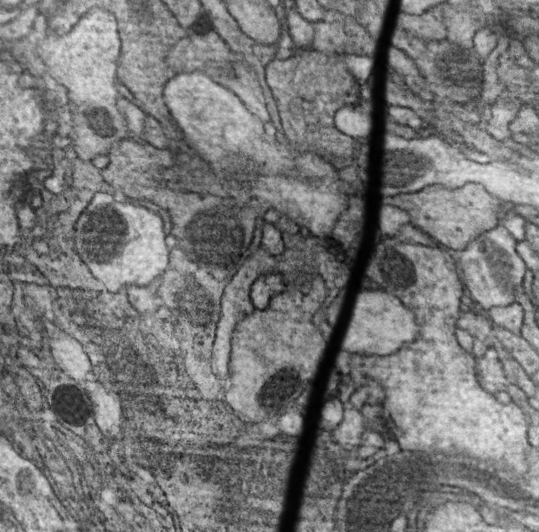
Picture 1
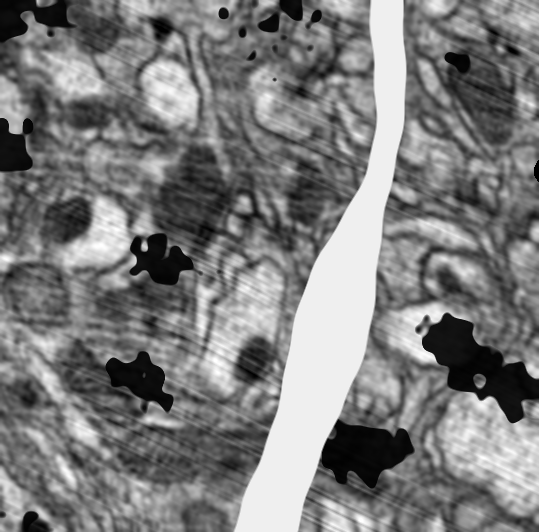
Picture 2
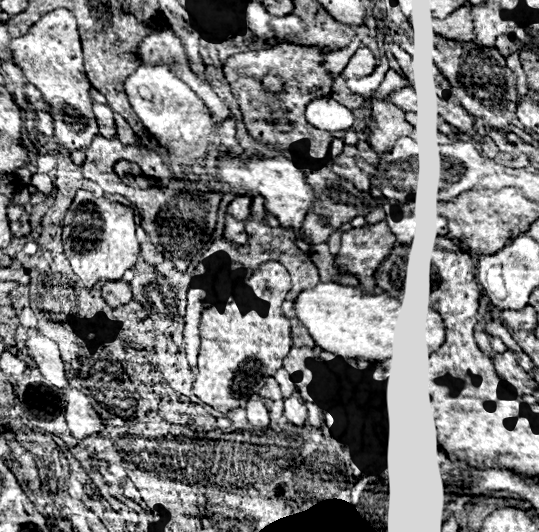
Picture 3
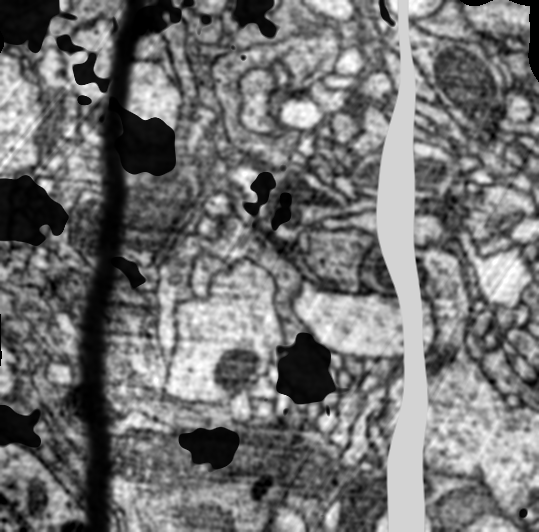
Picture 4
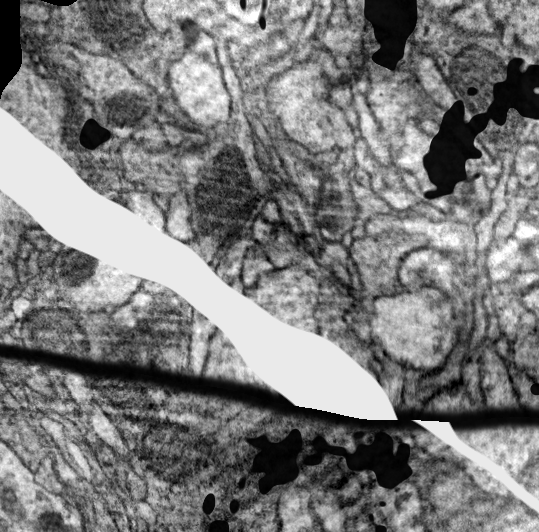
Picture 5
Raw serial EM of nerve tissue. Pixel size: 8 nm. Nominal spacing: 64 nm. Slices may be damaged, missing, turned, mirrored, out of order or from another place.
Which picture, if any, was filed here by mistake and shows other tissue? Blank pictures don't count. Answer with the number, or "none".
none

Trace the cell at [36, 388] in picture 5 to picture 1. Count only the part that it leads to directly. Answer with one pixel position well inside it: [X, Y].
[25, 356]

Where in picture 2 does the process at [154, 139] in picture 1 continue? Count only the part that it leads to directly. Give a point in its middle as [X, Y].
[140, 137]

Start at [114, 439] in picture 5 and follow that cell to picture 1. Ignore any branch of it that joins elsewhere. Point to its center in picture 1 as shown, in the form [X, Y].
[108, 409]

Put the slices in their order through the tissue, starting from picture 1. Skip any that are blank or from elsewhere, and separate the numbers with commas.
1, 3, 4, 2, 5

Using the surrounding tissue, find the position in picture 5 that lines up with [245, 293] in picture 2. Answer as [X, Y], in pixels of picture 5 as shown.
[269, 297]

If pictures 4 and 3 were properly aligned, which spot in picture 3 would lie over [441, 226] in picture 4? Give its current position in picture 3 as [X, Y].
[450, 226]

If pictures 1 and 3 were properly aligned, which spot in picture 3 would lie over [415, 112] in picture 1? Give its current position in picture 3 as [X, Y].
[444, 117]

